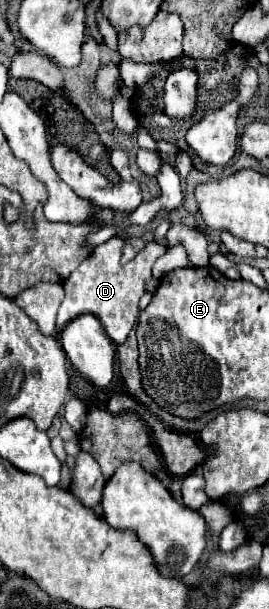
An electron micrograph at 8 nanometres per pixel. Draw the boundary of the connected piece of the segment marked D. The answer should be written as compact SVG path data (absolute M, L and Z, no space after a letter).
M115 236L115 238L107 240L105 244L97 246L89 254L89 258L85 258L73 270L73 274L63 284L65 298L61 302L59 316L57 316L57 330L63 330L73 318L77 318L85 312L91 312L101 320L105 332L109 334L109 338L115 344L125 342L129 330L135 326L135 320L139 318L137 304L139 304L139 298L145 294L145 280L151 278L151 268L155 264L155 260L159 256L163 256L167 248L157 242L151 242L129 264L121 264L121 248L123 248L123 238Z

